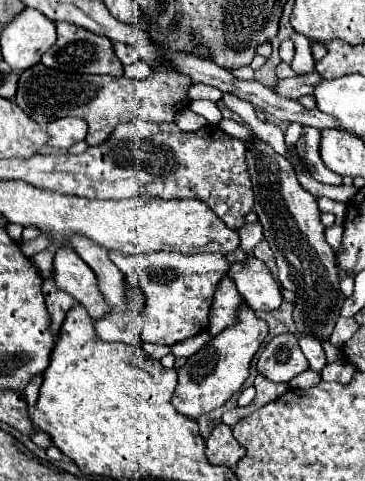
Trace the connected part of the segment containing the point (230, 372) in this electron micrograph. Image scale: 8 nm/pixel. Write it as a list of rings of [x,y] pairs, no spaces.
[[[242,303],[236,315],[236,323],[214,335],[198,353],[186,359],[184,367],[178,369],[178,387],[172,397],[178,413],[184,413],[190,419],[198,419],[202,413],[210,413],[222,407],[234,393],[238,393],[248,379],[250,361],[266,335],[268,323],[258,319],[254,309]]]

